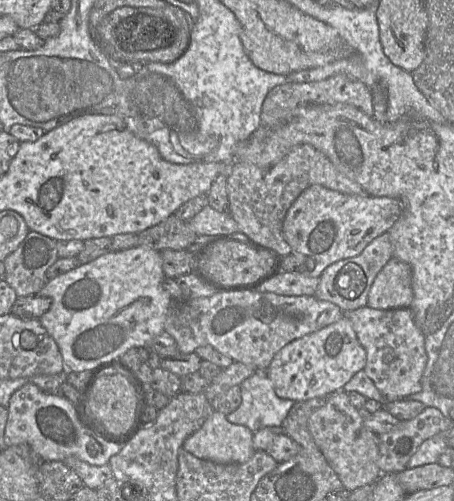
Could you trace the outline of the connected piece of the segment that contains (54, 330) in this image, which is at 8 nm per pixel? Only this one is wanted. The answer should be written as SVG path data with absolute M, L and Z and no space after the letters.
M137 245L103 254L51 280L47 279L36 295L49 297L52 303L39 320L56 341L65 368L73 372L90 371L102 362L119 358L130 348L149 347L153 339L165 331L165 319L174 302L163 287L165 277L161 251Z

